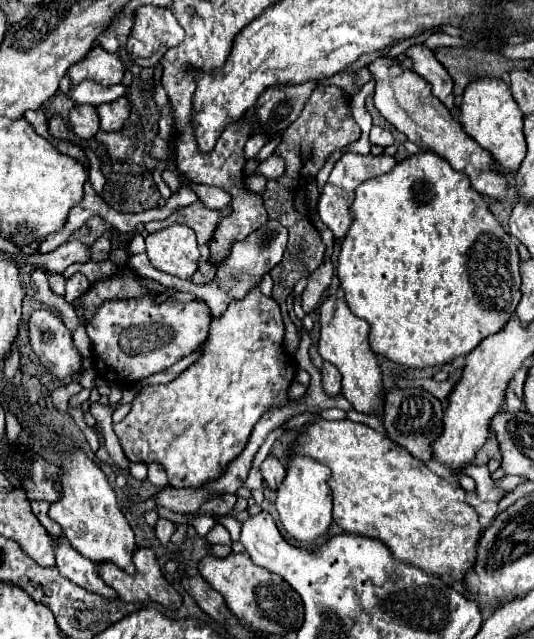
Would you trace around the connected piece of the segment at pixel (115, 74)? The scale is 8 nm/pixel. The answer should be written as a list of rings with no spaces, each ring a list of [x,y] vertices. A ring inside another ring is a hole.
[[[100,45],[90,49],[84,59],[70,67],[68,79],[76,85],[84,79],[94,79],[100,85],[116,85],[124,77],[122,61],[116,53],[108,53]]]

